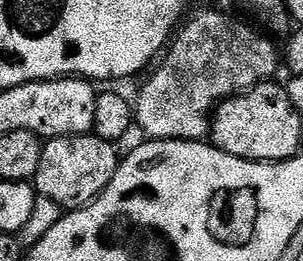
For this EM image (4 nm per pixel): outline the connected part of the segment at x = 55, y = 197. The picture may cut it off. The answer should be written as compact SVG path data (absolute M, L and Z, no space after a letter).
M93 133L66 135L60 139L49 139L43 144L41 161L33 186L42 198L53 201L64 209L78 209L92 203L113 181L113 173L119 168L120 152L116 144L105 141Z

